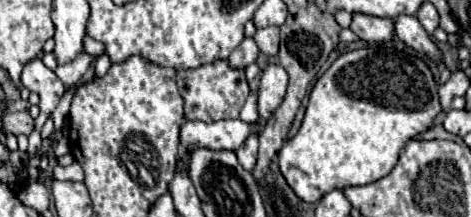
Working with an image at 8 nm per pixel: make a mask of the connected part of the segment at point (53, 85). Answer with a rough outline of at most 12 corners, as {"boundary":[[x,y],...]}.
{"boundary":[[31,59],[21,83],[39,93],[40,114],[28,136],[28,153],[42,145],[45,121],[55,111],[65,85],[43,65]]}

